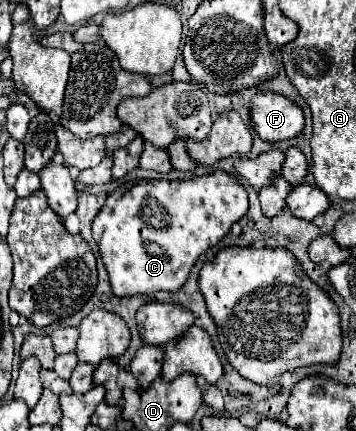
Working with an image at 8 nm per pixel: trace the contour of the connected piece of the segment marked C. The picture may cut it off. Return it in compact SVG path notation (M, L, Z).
M214 171L192 181L136 181L134 185L118 187L108 195L104 207L92 223L92 235L110 275L112 293L116 297L132 297L152 295L158 291L178 291L186 283L198 257L206 249L214 247L232 229L232 225L246 215L246 211L246 189L234 175L224 171Z

